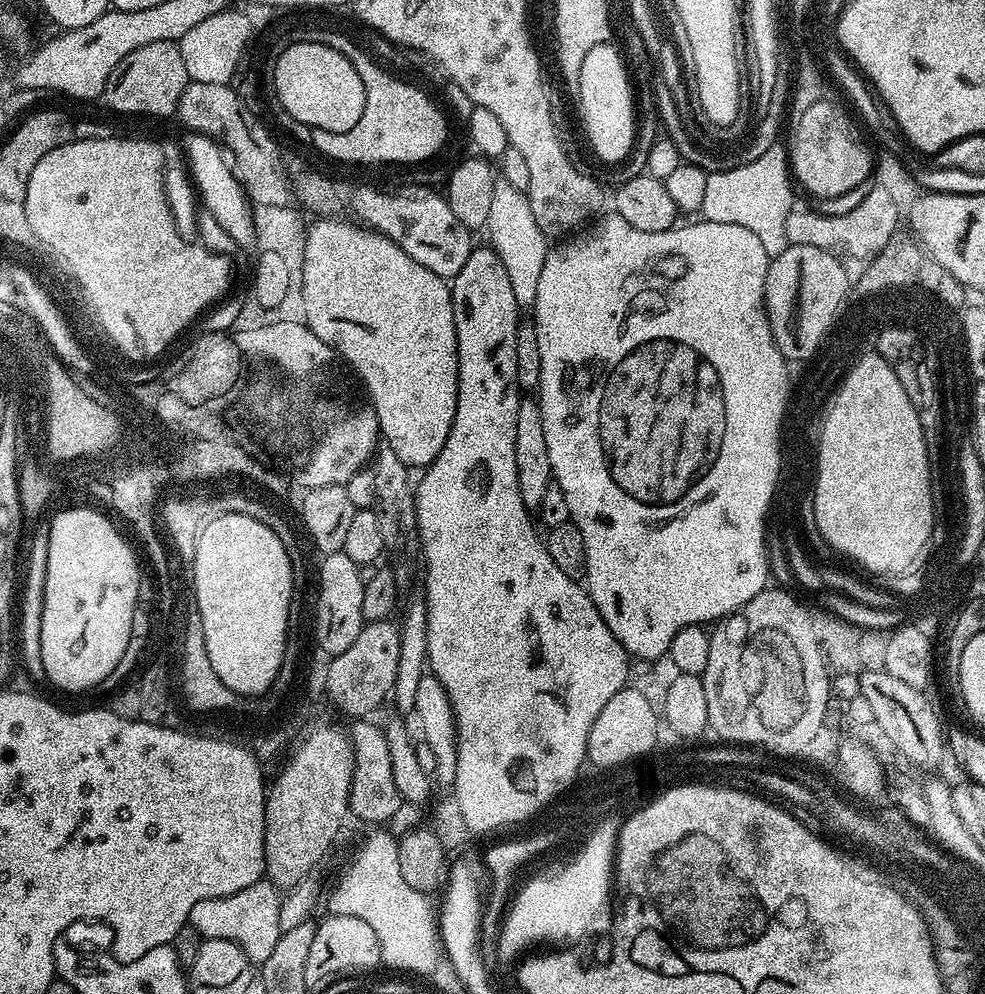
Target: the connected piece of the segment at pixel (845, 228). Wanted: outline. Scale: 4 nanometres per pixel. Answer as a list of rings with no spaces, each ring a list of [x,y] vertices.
[[[869,187],[860,202],[842,214],[820,214],[812,210],[793,209],[786,218],[786,238],[789,244],[818,246],[831,252],[843,252],[862,260],[871,259],[895,237],[902,210],[884,192]]]

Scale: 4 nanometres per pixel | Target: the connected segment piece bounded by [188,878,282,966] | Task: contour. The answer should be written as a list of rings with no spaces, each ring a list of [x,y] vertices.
[[[267,878],[254,882],[254,886],[246,886],[246,890],[238,890],[238,894],[230,894],[222,898],[210,898],[206,902],[198,902],[194,910],[190,910],[188,924],[205,940],[222,938],[226,942],[234,942],[248,955],[253,965],[259,966],[270,958],[274,945],[281,934],[280,906],[281,889]]]

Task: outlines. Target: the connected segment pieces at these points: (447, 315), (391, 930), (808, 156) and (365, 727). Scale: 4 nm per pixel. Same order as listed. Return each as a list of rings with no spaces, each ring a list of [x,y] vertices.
[[[320,218],[316,225],[309,227],[305,235],[305,264],[303,275],[299,277],[298,286],[304,291],[304,316],[303,323],[309,330],[318,334],[322,342],[326,342],[343,360],[344,364],[358,377],[367,399],[370,401],[371,411],[376,413],[380,422],[380,435],[383,443],[394,454],[398,454],[399,460],[410,470],[423,470],[438,458],[442,446],[446,446],[446,438],[450,434],[450,426],[454,422],[454,410],[458,402],[458,342],[454,330],[454,306],[452,305],[452,290],[449,281],[445,277],[426,270],[406,250],[402,250],[391,238],[378,231],[369,230],[359,223],[347,224],[341,218]]]
[[[376,830],[365,842],[356,861],[345,870],[328,900],[329,913],[362,918],[374,930],[380,950],[386,950],[386,934],[392,934],[392,961],[389,969],[417,972],[428,978],[442,957],[438,916],[429,897],[411,887],[398,867],[398,840],[388,832]]]
[[[831,99],[815,102],[794,123],[792,148],[790,144],[790,172],[795,183],[812,196],[832,200],[852,192],[864,179],[873,175],[873,153],[868,153],[856,124]]]
[[[360,718],[350,728],[353,748],[353,780],[350,812],[354,817],[365,820],[372,826],[380,826],[402,807],[398,786],[394,786],[394,770],[390,766],[390,746],[386,746],[386,734],[383,727],[368,718]]]

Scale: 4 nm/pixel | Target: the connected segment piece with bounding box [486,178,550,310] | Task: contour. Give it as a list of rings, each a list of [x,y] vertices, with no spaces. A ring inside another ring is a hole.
[[[497,178],[494,182],[494,199],[490,201],[487,232],[492,239],[489,240],[490,247],[498,254],[498,258],[502,258],[502,266],[506,266],[506,275],[510,278],[510,286],[514,286],[517,304],[521,309],[531,309],[538,298],[538,277],[542,274],[542,262],[546,262],[550,240],[538,222],[534,222],[527,195],[514,190],[514,186],[510,186],[510,182],[503,178]]]

